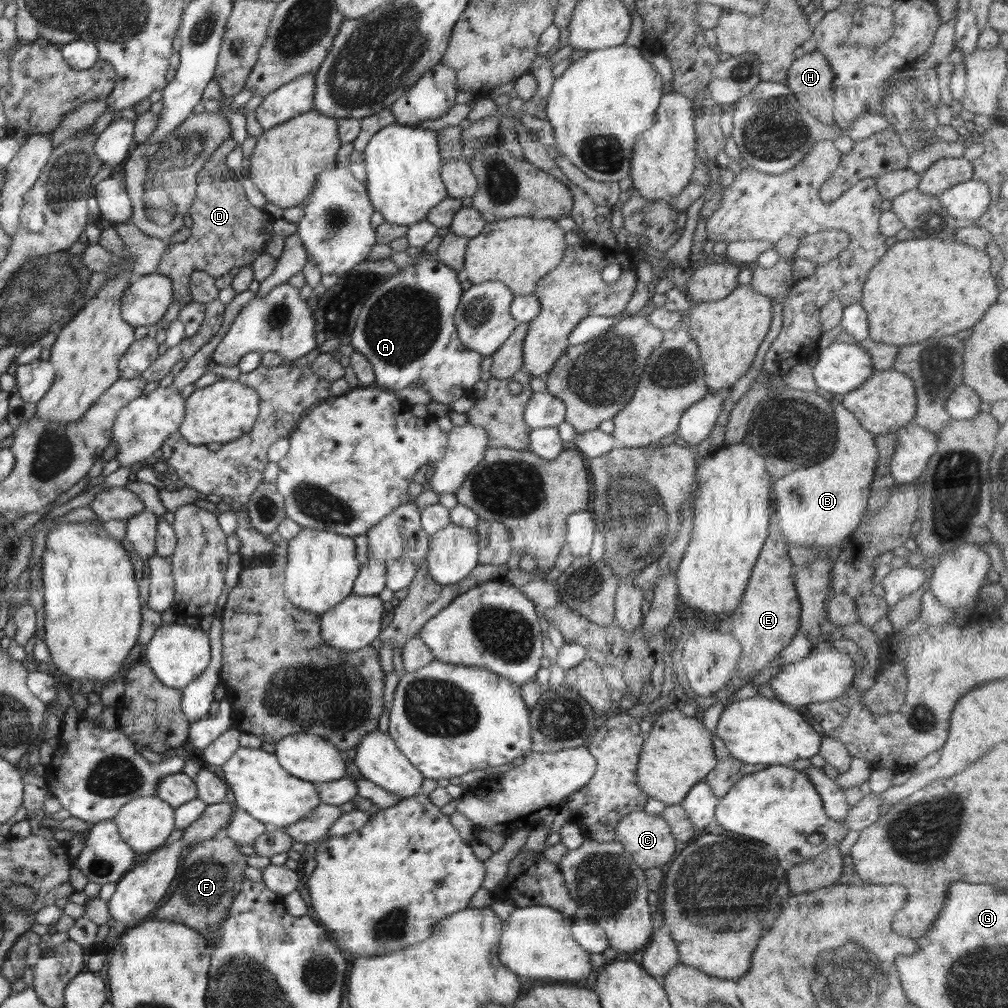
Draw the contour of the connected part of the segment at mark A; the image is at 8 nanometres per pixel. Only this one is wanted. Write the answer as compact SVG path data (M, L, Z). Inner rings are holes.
M423 250L412 257L414 265L400 268L366 299L356 318L356 327L350 332L351 344L373 367L377 387L398 392L415 382L430 395L433 402L444 407L462 396L474 395L479 391L483 355L469 351L458 339L453 316L463 293L460 287L462 276L457 270L442 264L436 252Z

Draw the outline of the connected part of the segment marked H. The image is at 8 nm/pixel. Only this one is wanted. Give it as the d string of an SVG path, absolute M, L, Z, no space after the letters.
M818 50L810 54L804 54L797 58L787 70L785 84L795 94L799 102L804 105L822 124L828 127L836 127L834 118L833 90L831 89L834 73L827 58Z

